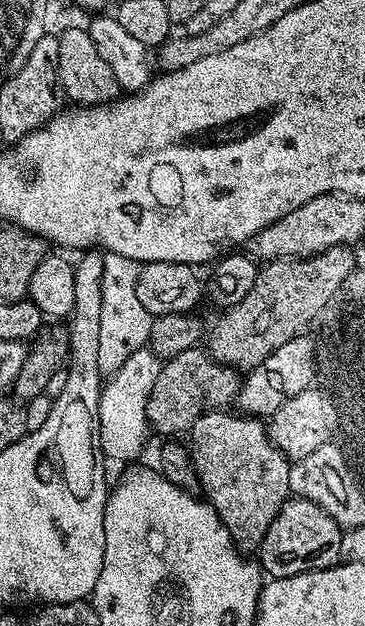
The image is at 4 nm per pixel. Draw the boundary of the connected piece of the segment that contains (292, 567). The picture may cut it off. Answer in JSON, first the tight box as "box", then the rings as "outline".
{"box":[259,496,343,578],"outline":[[[290,496],[286,498],[283,508],[279,508],[275,520],[271,520],[267,536],[263,536],[259,565],[269,578],[286,578],[299,572],[331,568],[342,561],[342,533],[343,527],[331,520],[331,516],[327,516],[319,504]]]}

